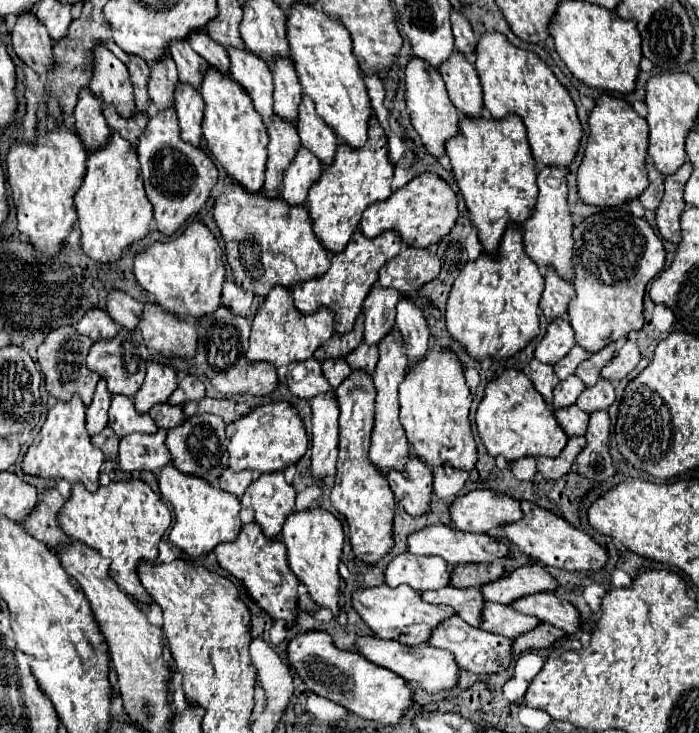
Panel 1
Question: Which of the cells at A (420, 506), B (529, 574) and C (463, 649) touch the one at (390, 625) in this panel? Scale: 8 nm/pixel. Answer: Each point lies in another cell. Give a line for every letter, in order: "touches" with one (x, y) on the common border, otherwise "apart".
A: apart
B: apart
C: touches (438, 626)

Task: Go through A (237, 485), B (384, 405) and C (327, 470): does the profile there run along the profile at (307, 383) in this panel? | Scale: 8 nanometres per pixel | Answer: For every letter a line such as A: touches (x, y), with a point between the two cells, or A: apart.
A: apart
B: apart
C: touches (320, 394)

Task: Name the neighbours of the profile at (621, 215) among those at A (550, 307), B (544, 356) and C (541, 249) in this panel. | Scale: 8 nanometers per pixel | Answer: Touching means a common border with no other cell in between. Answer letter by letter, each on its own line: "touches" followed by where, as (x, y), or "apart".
A: touches (572, 298)
B: touches (572, 329)
C: touches (572, 254)

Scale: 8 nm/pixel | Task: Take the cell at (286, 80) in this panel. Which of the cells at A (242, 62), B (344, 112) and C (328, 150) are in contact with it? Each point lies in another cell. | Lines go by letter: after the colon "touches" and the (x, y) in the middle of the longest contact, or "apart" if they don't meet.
A: touches (273, 90)
B: touches (297, 77)
C: touches (297, 110)

